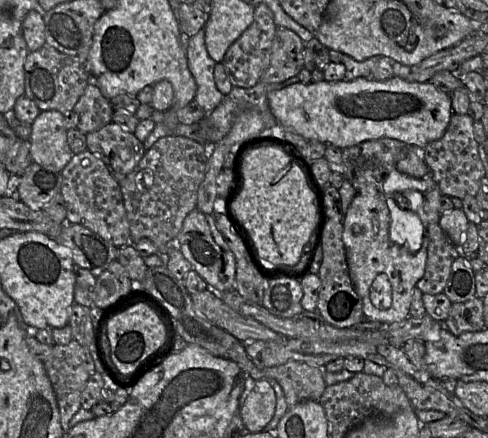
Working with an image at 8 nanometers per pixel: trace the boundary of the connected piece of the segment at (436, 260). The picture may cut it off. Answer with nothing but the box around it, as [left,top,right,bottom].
[416,223,461,294]

